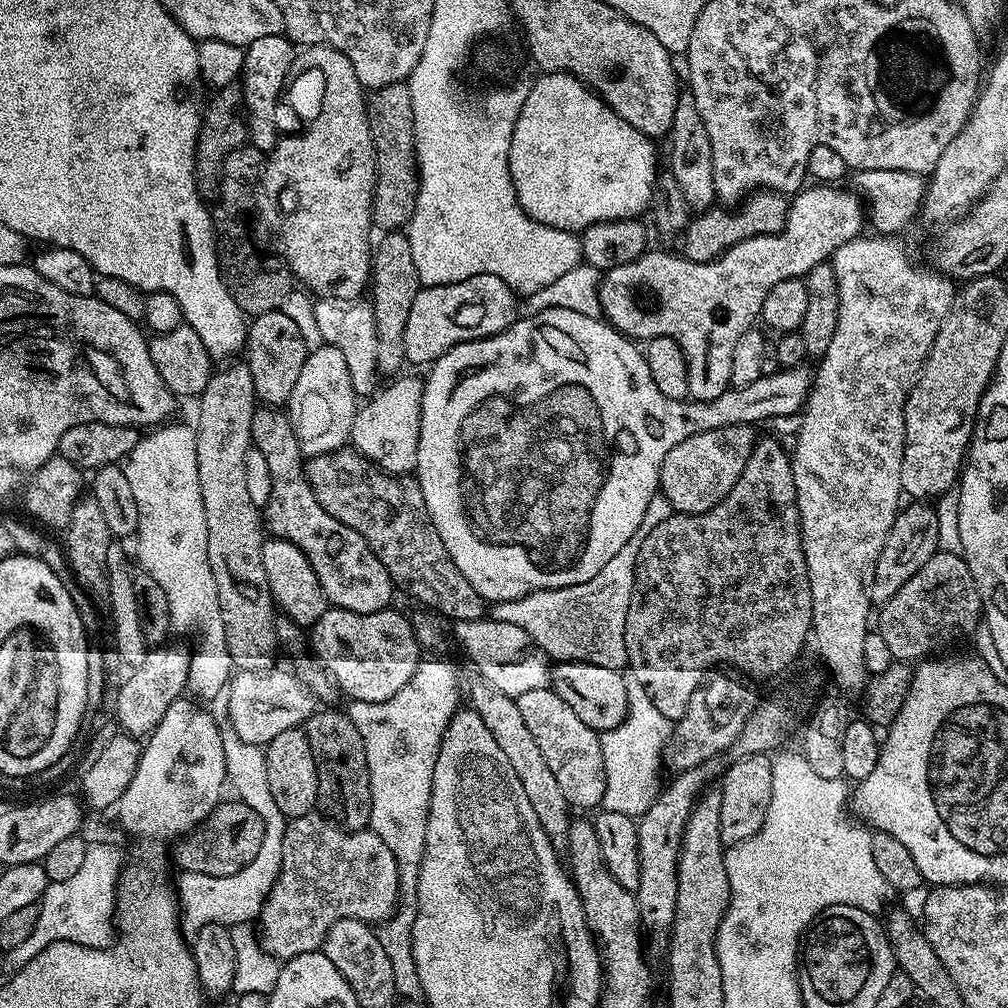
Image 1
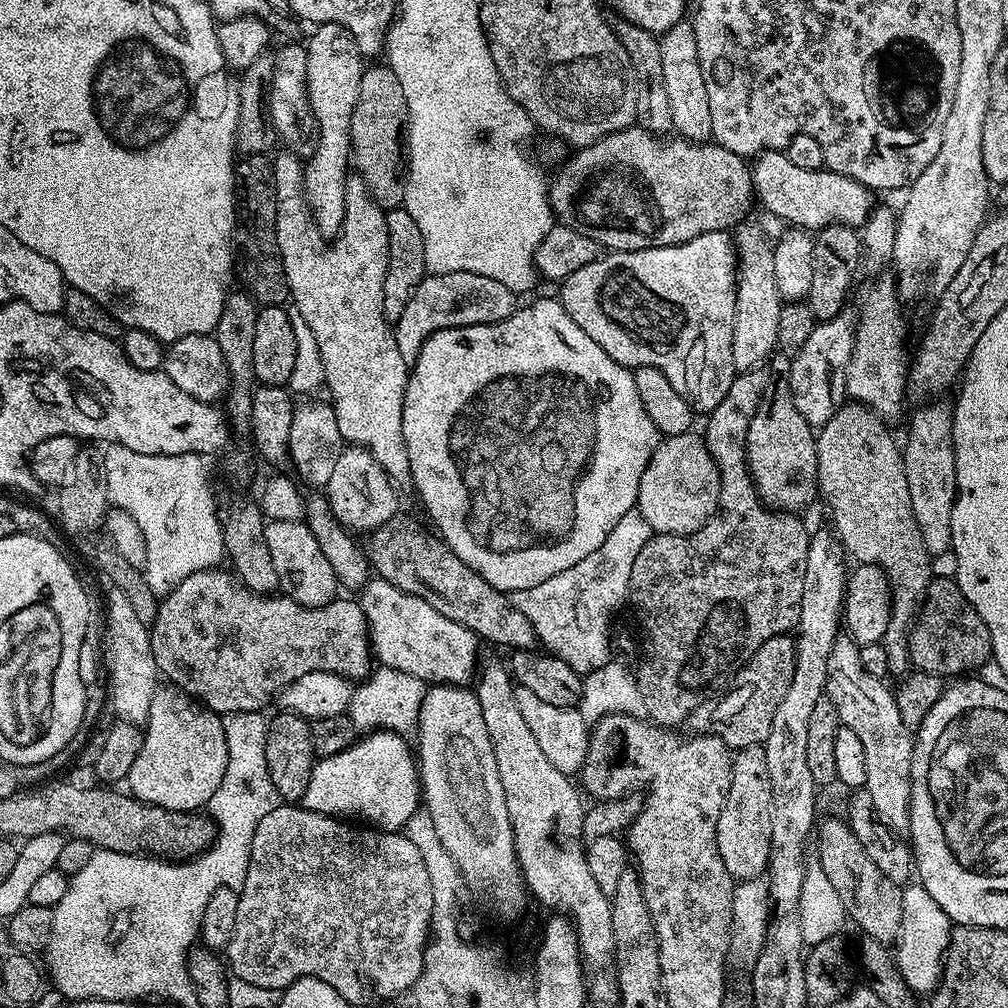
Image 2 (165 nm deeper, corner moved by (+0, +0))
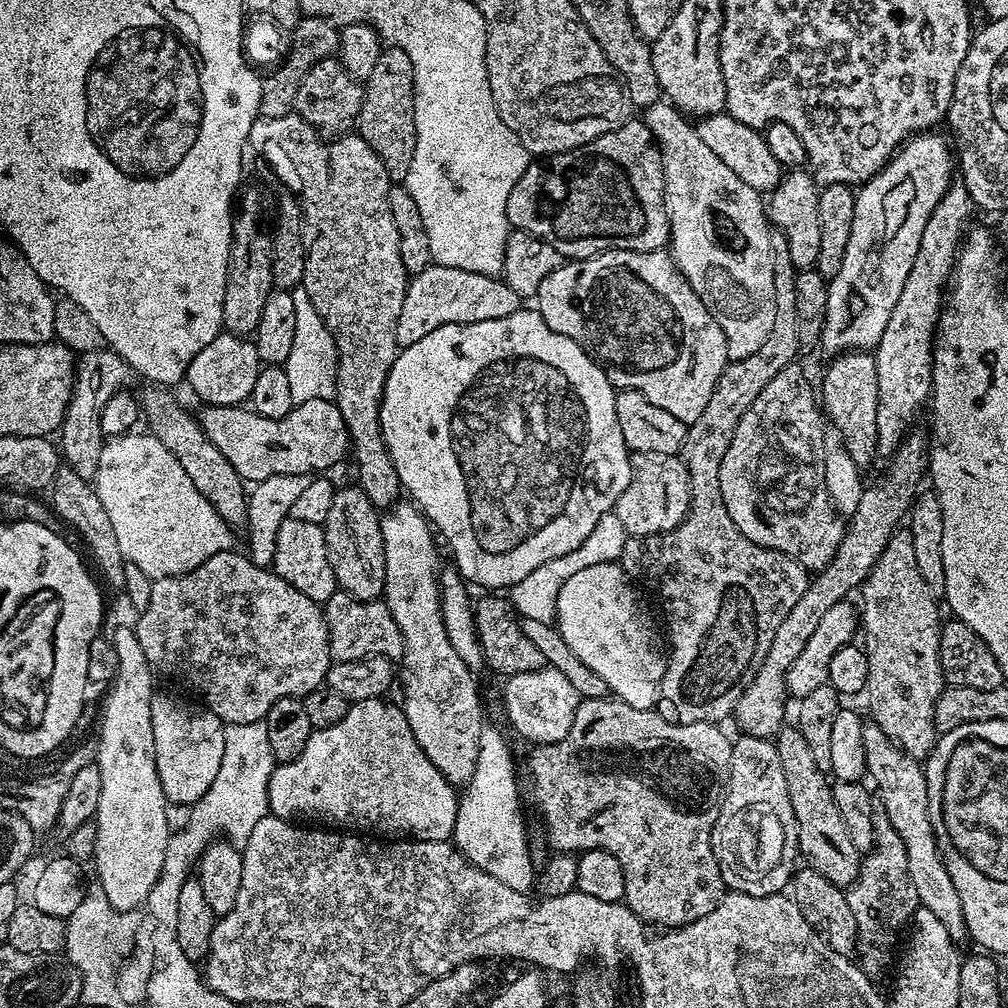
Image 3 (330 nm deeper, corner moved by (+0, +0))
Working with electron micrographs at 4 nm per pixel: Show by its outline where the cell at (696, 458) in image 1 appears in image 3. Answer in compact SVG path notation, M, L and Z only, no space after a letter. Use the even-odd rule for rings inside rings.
M638 452L632 456L630 486L622 490L614 511L629 536L658 536L683 522L691 497L690 478L679 455Z

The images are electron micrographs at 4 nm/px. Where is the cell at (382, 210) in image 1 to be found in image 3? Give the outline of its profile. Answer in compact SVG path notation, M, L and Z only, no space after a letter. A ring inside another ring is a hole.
M385 47L380 53L377 64L370 78L363 85L364 101L358 117L358 135L368 143L370 150L378 154L382 166L386 170L389 181L403 182L406 174L410 174L410 162L414 162L414 146L416 145L416 123L414 122L414 66L410 62L410 54L401 48Z

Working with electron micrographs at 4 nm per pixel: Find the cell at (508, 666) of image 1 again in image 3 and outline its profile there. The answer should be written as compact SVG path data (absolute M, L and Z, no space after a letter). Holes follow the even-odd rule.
M337 590L322 607L328 623L328 645L333 661L367 660L369 656L384 656L396 662L403 657L404 638L387 604L380 600L355 600L347 592Z

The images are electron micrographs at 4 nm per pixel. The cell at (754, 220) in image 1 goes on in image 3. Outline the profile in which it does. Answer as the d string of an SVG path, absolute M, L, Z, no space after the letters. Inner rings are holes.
M629 118L614 130L574 150L547 157L543 162L529 163L514 190L510 190L506 210L513 229L550 242L560 257L568 260L584 260L612 248L659 252L670 240L668 212L664 208L664 158L651 130L640 118Z

